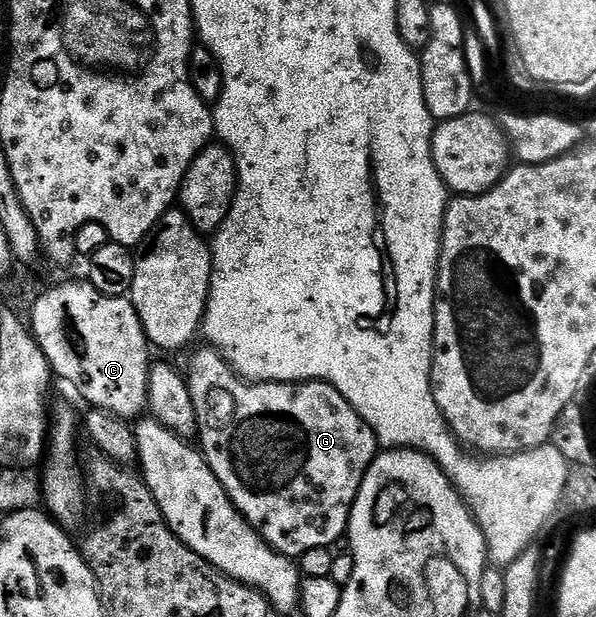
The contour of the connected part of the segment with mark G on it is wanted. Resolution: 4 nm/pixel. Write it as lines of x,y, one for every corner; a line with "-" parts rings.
204,348
193,358
193,367
187,370
187,381
191,400
195,404
195,412
192,417
197,420
197,433
199,435
199,449
205,456
205,463
215,472
219,484
227,492
227,496
235,504
235,508
248,522
253,525
255,532
263,541
277,551
284,554
286,558
299,560
303,552
311,552
311,548
332,547
333,542
337,542
346,537
349,529
349,517
351,508
359,496
359,488
363,484
363,476
367,476
369,466
379,453
379,443
375,432
343,400
343,396
334,386
328,386
325,382
247,382
225,363
221,353
212,348

